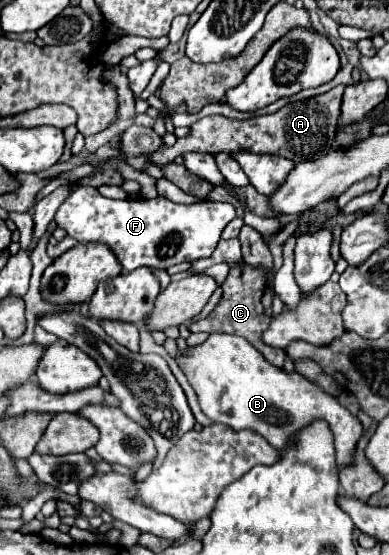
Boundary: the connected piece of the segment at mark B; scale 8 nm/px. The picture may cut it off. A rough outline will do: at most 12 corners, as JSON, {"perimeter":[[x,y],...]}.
{"perimeter":[[211,334],[179,364],[213,422],[283,450],[325,420],[337,468],[359,418],[245,338]]}

